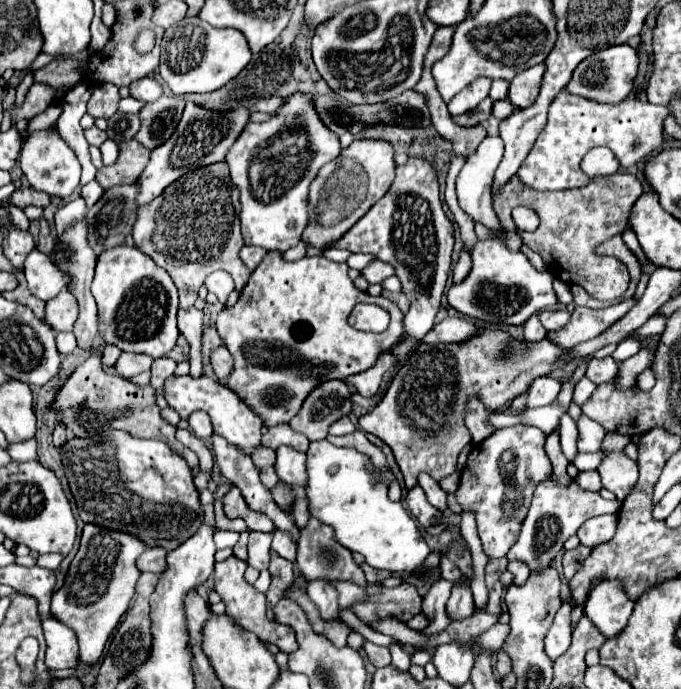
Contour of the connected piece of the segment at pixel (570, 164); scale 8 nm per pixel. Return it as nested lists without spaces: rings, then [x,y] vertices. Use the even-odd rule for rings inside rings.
[[[559,92],[549,106],[547,124],[535,140],[531,152],[527,154],[517,176],[523,184],[533,190],[565,190],[579,188],[589,182],[589,176],[579,168],[581,158],[595,146],[607,146],[619,158],[621,166],[631,166],[647,156],[651,150],[659,150],[663,144],[663,106],[625,100],[619,106],[603,106],[587,98],[573,96],[569,92]]]

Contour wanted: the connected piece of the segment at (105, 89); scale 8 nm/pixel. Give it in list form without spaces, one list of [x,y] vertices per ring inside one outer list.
[[[95,86],[87,102],[87,114],[95,118],[111,118],[111,114],[117,112],[117,102],[119,90],[115,86]]]

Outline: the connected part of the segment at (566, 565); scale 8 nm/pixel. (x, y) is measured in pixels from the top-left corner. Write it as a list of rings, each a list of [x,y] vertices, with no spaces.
[[[577,546],[575,550],[567,550],[565,556],[563,556],[563,574],[567,580],[571,580],[577,572],[579,572],[579,566],[583,564],[583,560],[591,554],[591,548],[587,546]]]

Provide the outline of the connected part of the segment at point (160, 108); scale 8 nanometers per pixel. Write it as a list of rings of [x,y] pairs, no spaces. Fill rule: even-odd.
[[[161,96],[157,102],[145,104],[139,110],[141,128],[135,134],[135,140],[139,140],[149,150],[161,146],[177,128],[183,108],[185,98],[181,96]]]

